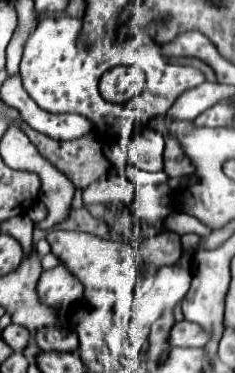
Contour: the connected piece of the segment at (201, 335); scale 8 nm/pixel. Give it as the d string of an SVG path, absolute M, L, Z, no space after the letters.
M178 321L170 331L170 347L204 347L210 335L192 321Z

